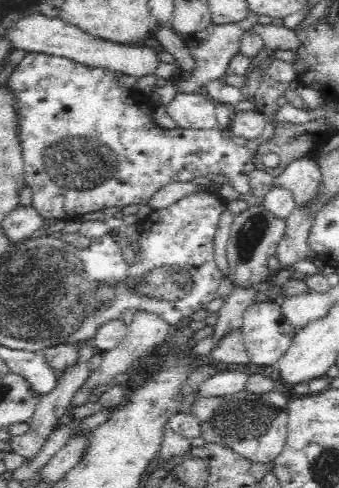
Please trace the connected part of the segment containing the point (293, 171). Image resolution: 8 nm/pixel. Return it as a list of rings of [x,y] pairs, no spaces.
[[[309,157],[293,161],[274,178],[274,185],[293,194],[295,208],[305,208],[311,201],[318,201],[321,182],[319,166]]]

